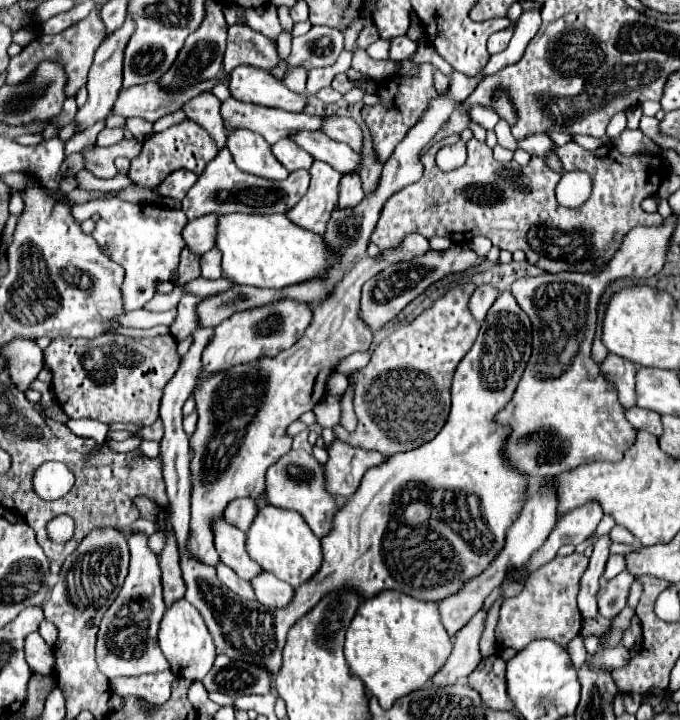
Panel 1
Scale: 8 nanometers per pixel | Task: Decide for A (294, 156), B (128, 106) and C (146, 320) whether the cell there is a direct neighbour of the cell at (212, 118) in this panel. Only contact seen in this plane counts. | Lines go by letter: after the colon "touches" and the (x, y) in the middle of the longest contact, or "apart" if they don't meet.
A: apart
B: touches (195, 95)
C: apart

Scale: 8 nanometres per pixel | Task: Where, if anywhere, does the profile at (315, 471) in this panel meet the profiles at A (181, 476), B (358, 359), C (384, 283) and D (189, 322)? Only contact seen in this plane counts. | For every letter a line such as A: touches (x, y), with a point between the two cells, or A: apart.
A: touches (331, 523)
B: apart
C: apart
D: apart

